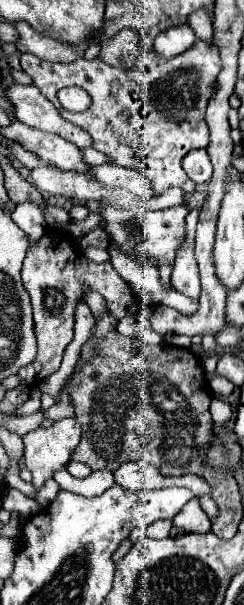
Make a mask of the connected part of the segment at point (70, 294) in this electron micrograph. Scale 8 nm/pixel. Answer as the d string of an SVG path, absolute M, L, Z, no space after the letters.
M52 232L52 236L46 234L36 246L28 250L24 258L22 284L30 294L32 312L34 312L34 334L38 342L38 354L34 362L30 362L28 366L22 366L18 372L24 384L40 384L46 376L54 374L60 368L62 354L74 338L74 310L76 310L76 304L82 300L82 284L88 284L92 290L102 294L110 312L118 320L122 320L128 314L134 302L132 290L120 278L120 274L112 268L110 262L106 264L90 262L88 258L76 252L76 244L70 240L72 238L68 236L68 242L66 242L66 236L58 232L56 234Z

